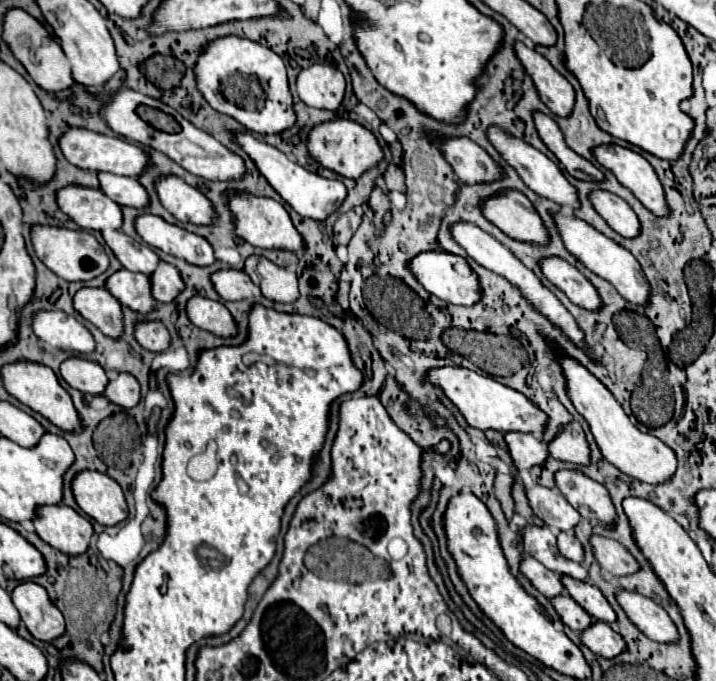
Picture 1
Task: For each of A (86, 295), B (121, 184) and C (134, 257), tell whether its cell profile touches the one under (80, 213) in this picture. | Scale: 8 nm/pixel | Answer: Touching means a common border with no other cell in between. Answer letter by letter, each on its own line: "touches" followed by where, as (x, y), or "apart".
A: apart
B: touches (110, 198)
C: touches (111, 229)

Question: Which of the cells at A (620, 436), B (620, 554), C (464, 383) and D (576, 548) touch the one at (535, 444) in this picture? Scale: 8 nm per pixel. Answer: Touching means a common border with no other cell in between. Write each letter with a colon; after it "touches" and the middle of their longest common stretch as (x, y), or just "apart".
A: apart
B: apart
C: touches (524, 432)
D: apart

